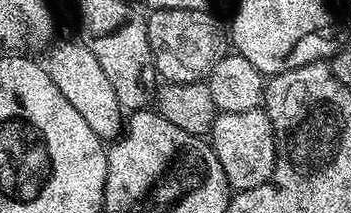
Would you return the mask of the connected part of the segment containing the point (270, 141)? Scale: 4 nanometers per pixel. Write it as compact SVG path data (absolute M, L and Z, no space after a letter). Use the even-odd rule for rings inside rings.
M262 108L228 113L216 112L209 140L217 155L217 163L221 163L221 171L225 171L225 179L232 190L261 187L261 183L265 183L269 175L273 175L275 132L269 115L263 112Z

